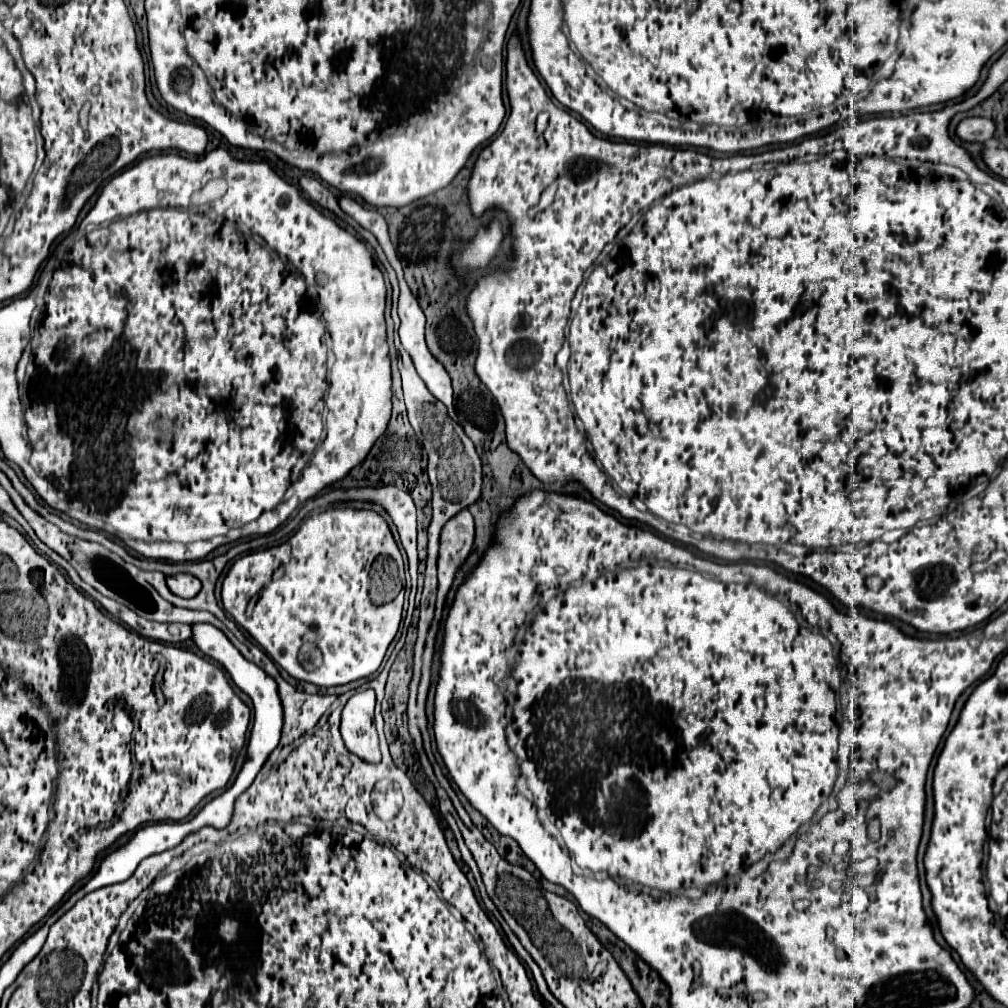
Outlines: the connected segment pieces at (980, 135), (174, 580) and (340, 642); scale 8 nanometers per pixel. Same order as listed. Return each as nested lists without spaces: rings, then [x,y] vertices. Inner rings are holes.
[[[966,117],[958,123],[956,135],[962,141],[974,141],[974,143],[986,143],[994,135],[994,121],[984,117]]]
[[[190,573],[168,575],[166,577],[166,583],[168,583],[168,589],[174,595],[180,595],[180,597],[186,597],[186,599],[194,597],[200,591],[200,587],[202,587],[202,583],[194,575],[190,575]]]
[[[336,507],[306,519],[288,543],[248,553],[234,561],[222,583],[222,605],[242,625],[256,643],[264,649],[274,663],[278,663],[288,675],[300,681],[314,683],[318,687],[346,685],[364,677],[370,677],[380,667],[388,645],[392,643],[402,621],[404,599],[400,595],[394,601],[376,605],[370,599],[370,567],[378,555],[388,555],[402,565],[402,554],[390,531],[390,525],[376,511]],[[284,567],[284,575],[274,579],[274,571]],[[304,641],[314,641],[322,655],[324,665],[316,671],[304,671],[298,663],[298,649]]]

